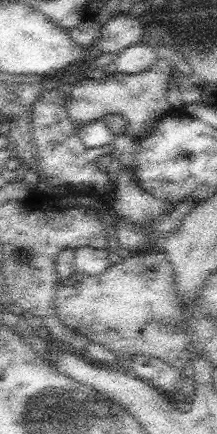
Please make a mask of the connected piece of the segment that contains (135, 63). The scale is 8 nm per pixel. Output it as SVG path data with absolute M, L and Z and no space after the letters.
M139 42L119 52L111 68L123 74L139 74L149 70L159 57L153 46Z

